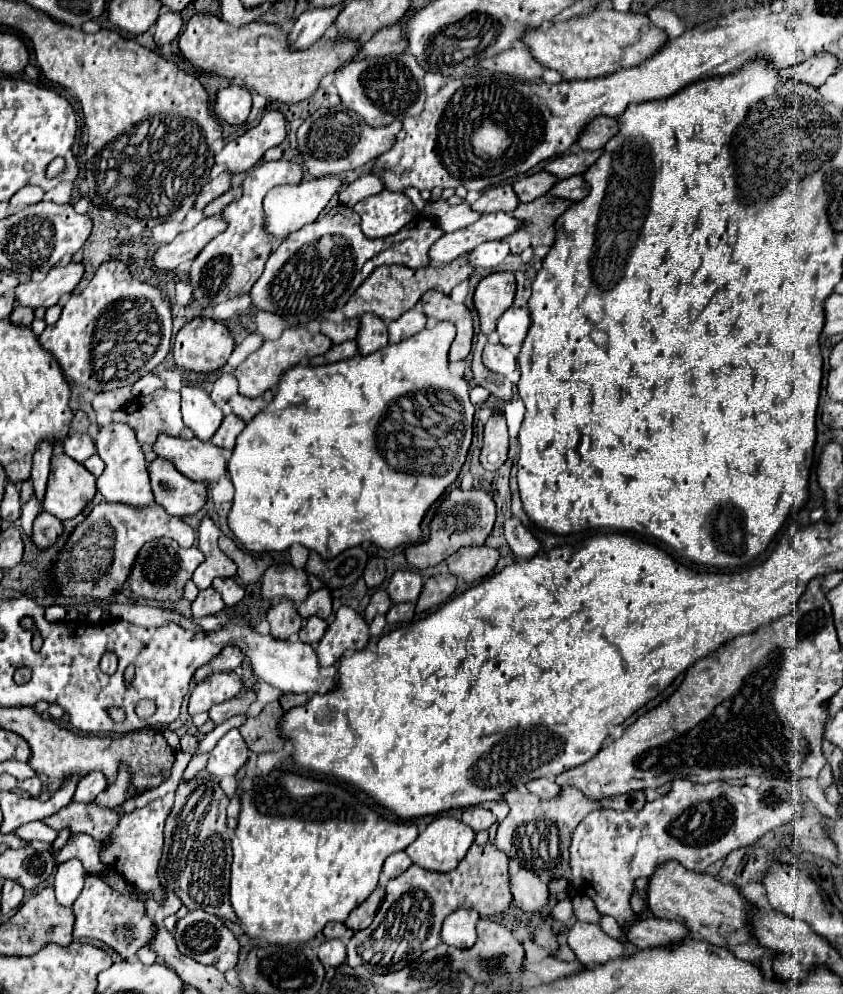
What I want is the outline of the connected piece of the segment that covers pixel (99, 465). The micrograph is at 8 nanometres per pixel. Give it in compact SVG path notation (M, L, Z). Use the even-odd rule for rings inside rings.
M93 454L91 458L87 458L85 462L83 462L83 466L91 472L91 474L95 474L95 476L99 476L101 472L103 472L103 468L105 468L105 464L103 464L103 460L97 456L97 454Z

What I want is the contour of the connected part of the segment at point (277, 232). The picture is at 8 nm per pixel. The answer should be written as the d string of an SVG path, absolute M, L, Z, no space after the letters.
M339 174L325 176L325 178L313 178L313 180L303 180L301 184L291 184L291 186L275 186L267 192L263 200L263 210L265 210L265 230L273 236L273 244L281 244L289 234L301 230L305 224L315 222L319 212L327 206L327 202L339 194L345 188L343 180Z

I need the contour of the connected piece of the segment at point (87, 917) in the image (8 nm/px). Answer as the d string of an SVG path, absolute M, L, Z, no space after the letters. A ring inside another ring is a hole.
M101 874L85 876L85 886L73 904L73 912L75 912L75 926L73 926L75 938L97 938L105 942L109 948L113 948L123 960L135 958L137 950L149 946L153 934L157 932L155 922L147 916L145 902L113 890L103 880Z

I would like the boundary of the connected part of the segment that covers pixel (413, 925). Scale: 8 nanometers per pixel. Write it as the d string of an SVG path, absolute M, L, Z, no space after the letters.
M487 842L483 846L473 846L465 854L465 858L459 862L459 866L447 874L441 872L431 872L421 866L409 866L401 876L395 876L387 882L385 886L385 898L371 922L371 926L357 930L353 938L347 944L347 964L349 966L363 966L371 974L389 974L391 970L399 970L407 964L407 948L425 952L431 946L437 946L441 942L441 922L445 920L447 914L459 908L475 908L481 916L495 916L507 912L507 906L511 902L509 894L509 868L507 868L507 856L497 850L495 844Z

